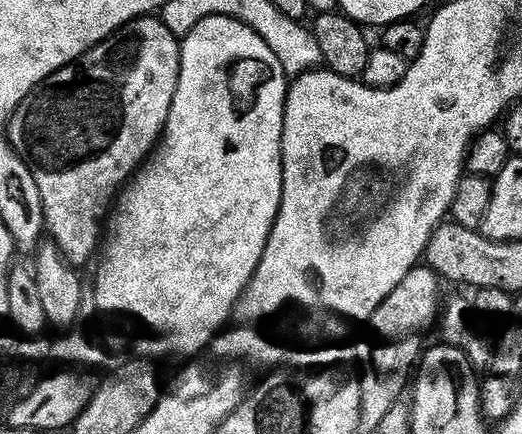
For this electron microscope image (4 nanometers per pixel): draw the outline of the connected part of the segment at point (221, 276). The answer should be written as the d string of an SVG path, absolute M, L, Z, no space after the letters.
M231 17L204 19L184 38L181 46L182 70L166 129L154 152L134 174L129 184L119 192L108 214L108 220L104 225L104 244L100 249L102 262L98 265L98 282L92 290L94 309L102 312L110 320L110 337L114 340L115 347L122 349L129 343L130 321L135 321L146 332L142 341L135 343L134 349L138 352L135 354L149 355L151 358L170 357L175 353L178 357L190 359L201 354L218 336L223 326L231 320L238 300L242 298L242 293L264 255L264 247L270 238L274 221L278 218L278 208L282 206L282 132L288 78L272 55L272 47L268 47L268 43L264 43L264 39L256 35L256 31L252 31L245 23Z

